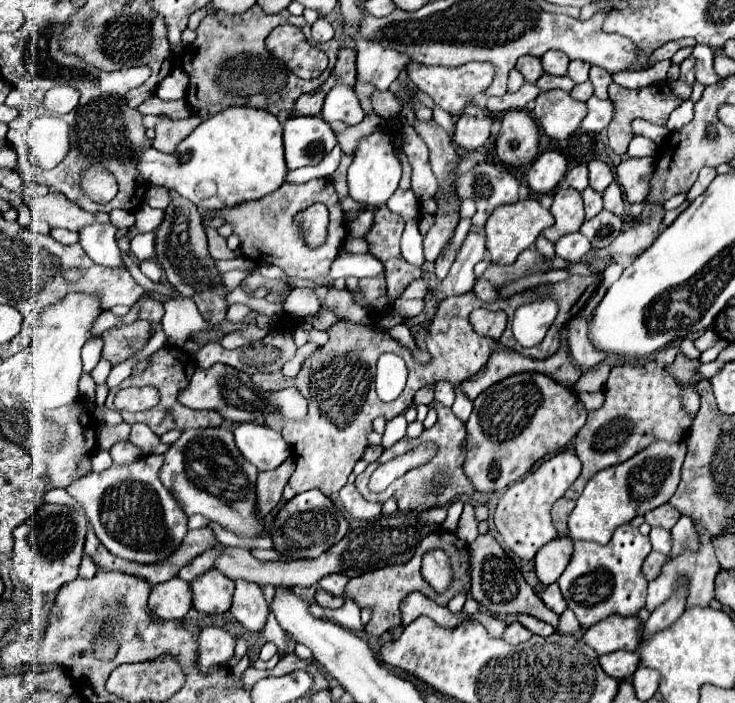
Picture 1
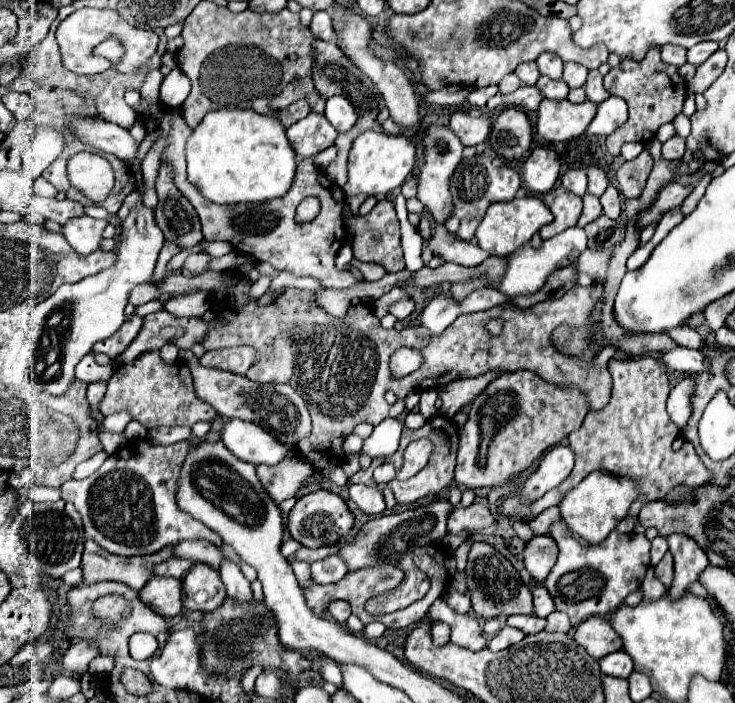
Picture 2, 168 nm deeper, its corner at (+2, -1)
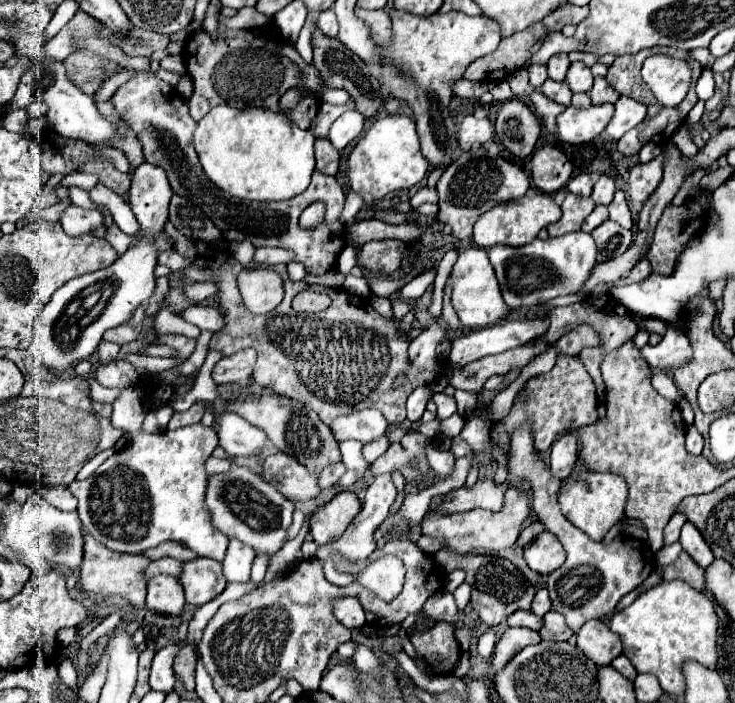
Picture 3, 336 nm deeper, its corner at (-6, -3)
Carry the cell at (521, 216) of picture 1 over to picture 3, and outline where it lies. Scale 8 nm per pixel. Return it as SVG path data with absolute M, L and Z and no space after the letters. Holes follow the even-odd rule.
M549 194L515 198L515 200L497 204L495 208L491 208L479 216L479 220L473 226L473 242L481 248L489 248L493 244L523 246L523 244L531 242L539 234L541 228L549 226L551 222L557 222L559 218L561 218L561 208L553 202L553 198Z

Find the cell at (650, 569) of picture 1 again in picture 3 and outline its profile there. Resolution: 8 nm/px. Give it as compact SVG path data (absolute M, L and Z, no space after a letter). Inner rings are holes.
M681 552L681 556L675 560L675 564L665 566L663 580L685 580L697 590L705 590L705 576L703 568L693 562L693 558L687 552Z

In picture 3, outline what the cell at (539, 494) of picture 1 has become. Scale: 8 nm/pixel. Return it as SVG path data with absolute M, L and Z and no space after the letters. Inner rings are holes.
M565 432L551 446L551 472L565 480L577 460L577 432Z

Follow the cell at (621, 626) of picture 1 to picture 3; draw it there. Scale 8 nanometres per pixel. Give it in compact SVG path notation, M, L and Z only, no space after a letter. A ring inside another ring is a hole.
M589 620L577 632L577 648L597 666L607 666L621 654L621 638L603 620Z

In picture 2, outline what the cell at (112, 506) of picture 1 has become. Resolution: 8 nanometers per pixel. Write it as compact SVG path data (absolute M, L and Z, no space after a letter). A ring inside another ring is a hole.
M135 440L135 444L127 444L125 448L117 450L113 456L105 460L105 464L89 478L85 480L69 480L61 486L63 500L69 500L75 504L83 518L83 528L87 538L93 538L101 548L109 550L111 554L117 556L145 556L145 554L155 554L161 548L169 544L177 544L183 540L209 540L215 546L221 546L221 538L191 518L187 512L177 508L175 502L175 488L177 488L177 478L179 478L179 468L181 462L185 460L185 454L189 452L191 444L177 442L171 446L151 446L143 444L145 440Z

